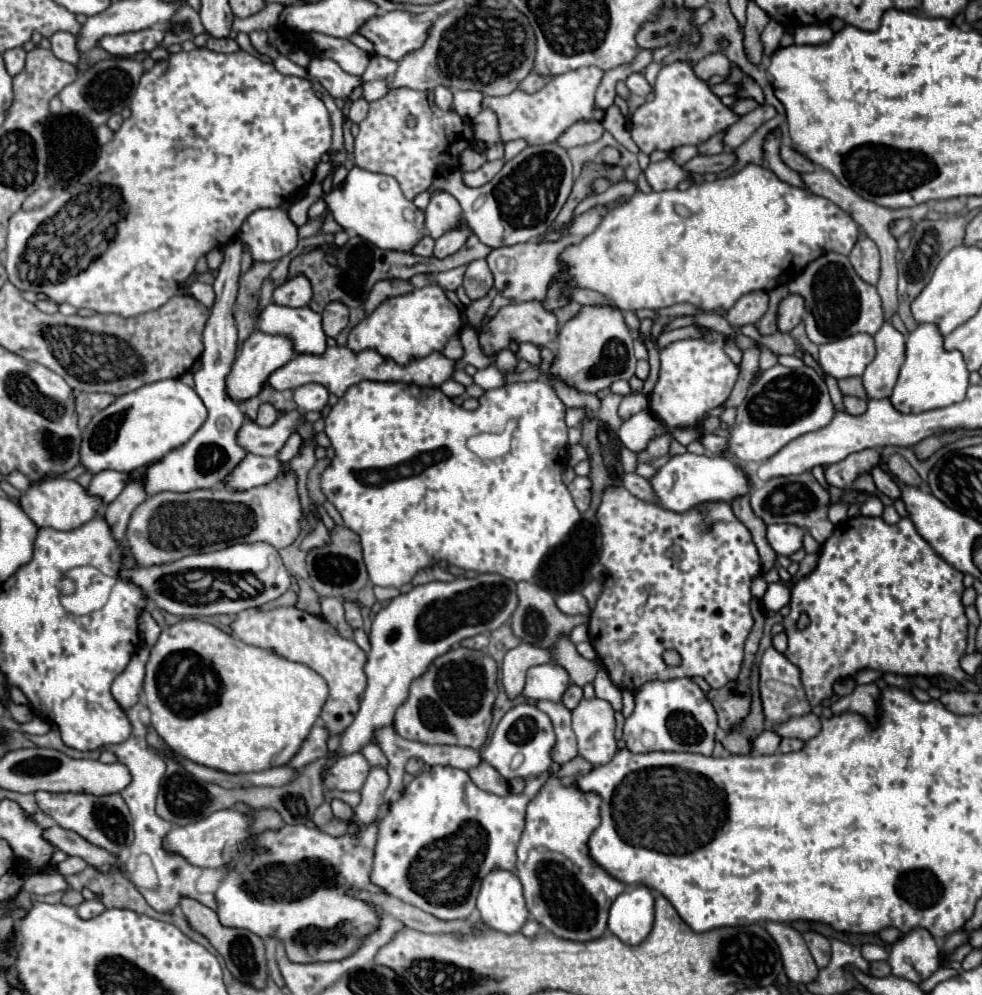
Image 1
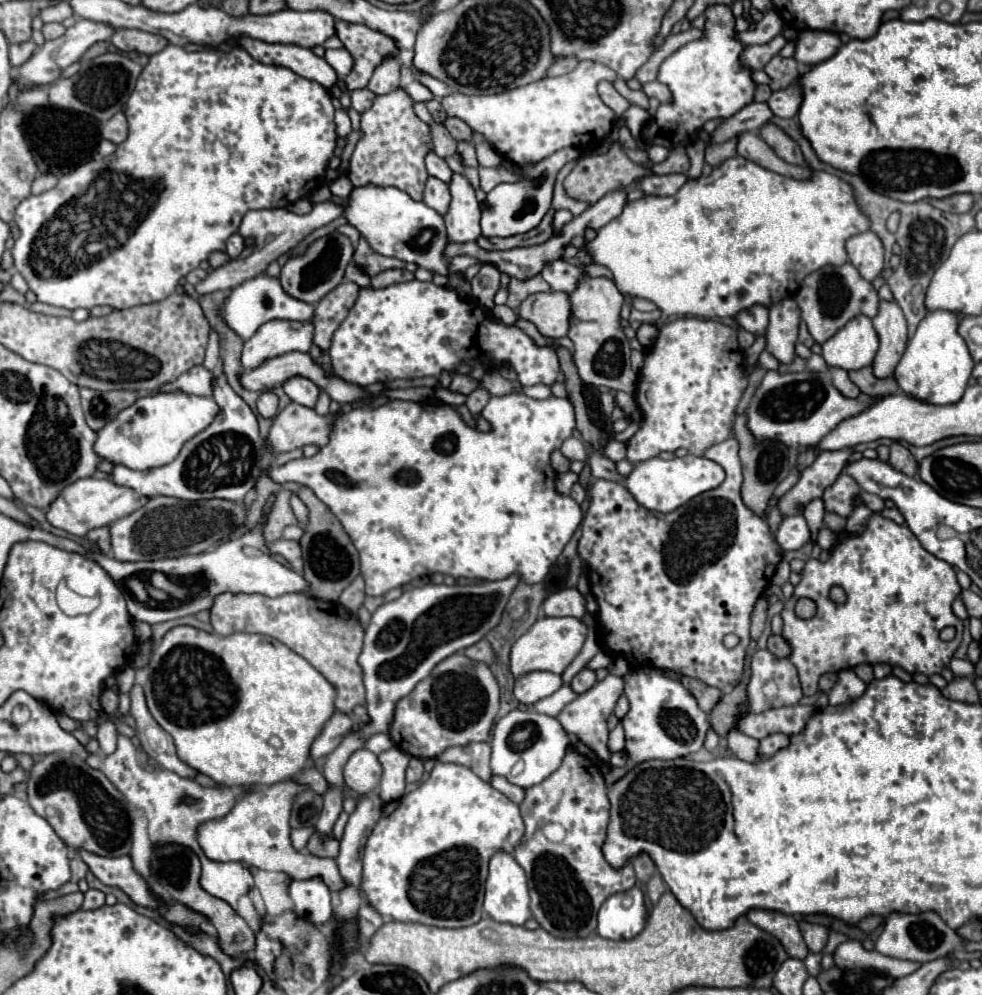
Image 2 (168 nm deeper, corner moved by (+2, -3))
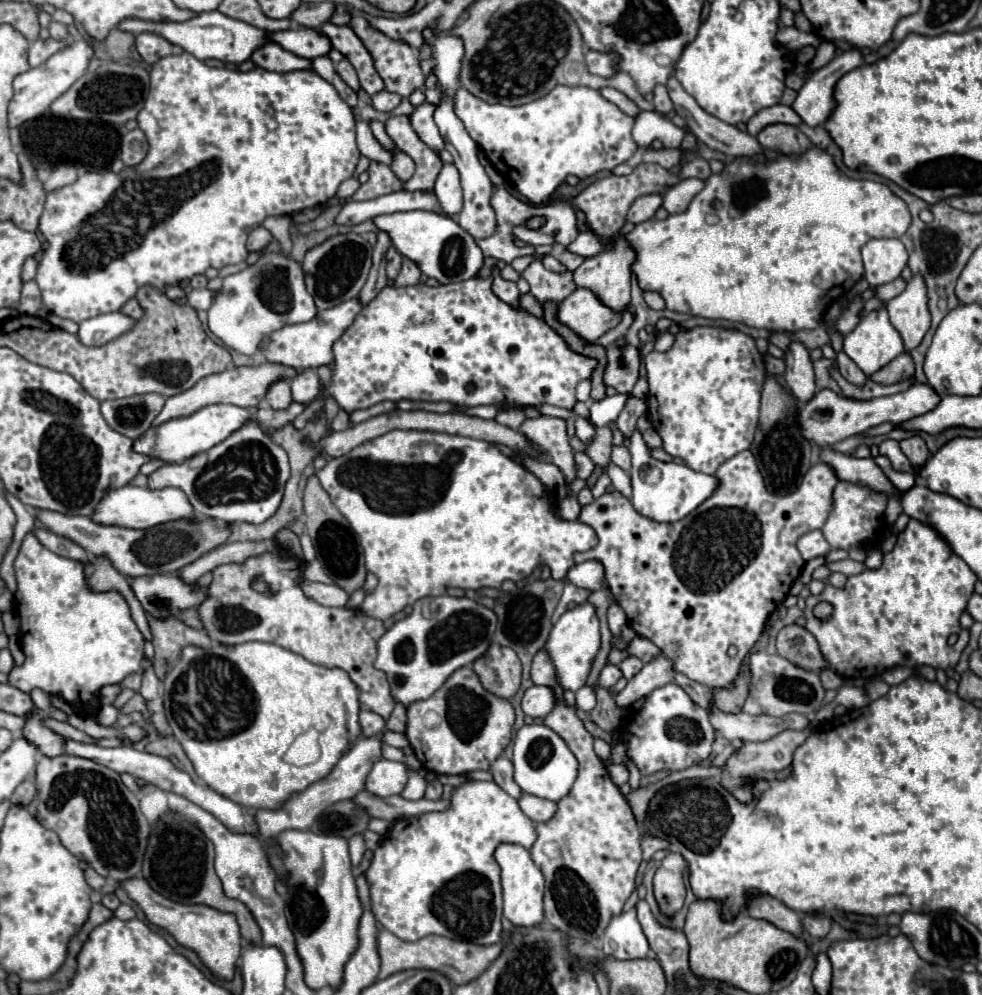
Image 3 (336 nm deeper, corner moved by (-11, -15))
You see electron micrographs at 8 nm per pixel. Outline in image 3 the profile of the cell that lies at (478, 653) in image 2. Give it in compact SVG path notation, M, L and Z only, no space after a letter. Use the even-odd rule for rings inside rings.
M492 643L492 647L472 663L472 669L476 671L482 687L500 699L510 699L520 687L522 665L516 651L510 647Z

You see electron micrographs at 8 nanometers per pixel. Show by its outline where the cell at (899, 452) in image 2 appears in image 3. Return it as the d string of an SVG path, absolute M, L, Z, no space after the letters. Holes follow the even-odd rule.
M914 435L914 437L908 437L908 439L902 439L900 441L900 449L904 451L904 455L910 459L912 467L918 469L926 463L926 459L930 457L930 451L926 447L926 441L920 437L920 435Z

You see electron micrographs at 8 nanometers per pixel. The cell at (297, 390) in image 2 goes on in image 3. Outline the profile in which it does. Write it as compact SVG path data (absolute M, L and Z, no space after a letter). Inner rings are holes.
M304 369L292 379L292 399L308 405L320 393L320 381L316 369Z

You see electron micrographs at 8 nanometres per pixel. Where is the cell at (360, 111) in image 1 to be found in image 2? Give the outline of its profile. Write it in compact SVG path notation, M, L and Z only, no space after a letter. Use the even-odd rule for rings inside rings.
M359 89L359 91L353 91L351 93L351 107L357 111L357 113L363 113L367 111L367 107L371 107L375 95L367 89Z

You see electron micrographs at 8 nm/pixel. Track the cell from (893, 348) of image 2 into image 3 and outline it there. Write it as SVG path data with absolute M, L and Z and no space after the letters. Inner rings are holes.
M914 275L906 289L886 303L892 325L900 331L906 351L912 351L920 345L922 337L930 329L930 311L928 311L928 293L924 279Z

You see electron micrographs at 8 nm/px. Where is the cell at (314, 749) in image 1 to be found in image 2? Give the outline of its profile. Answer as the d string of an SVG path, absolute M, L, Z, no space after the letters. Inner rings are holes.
M335 713L321 729L321 733L317 735L317 739L311 745L311 761L319 761L323 757L327 757L339 743L341 739L351 731L353 721L349 715L343 713Z

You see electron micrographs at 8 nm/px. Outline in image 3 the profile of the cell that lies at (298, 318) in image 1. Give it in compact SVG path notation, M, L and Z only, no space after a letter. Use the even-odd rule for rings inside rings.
M266 253L254 265L248 265L236 275L224 277L222 287L214 293L208 309L208 329L228 347L238 353L254 355L260 341L276 329L292 323L310 321L318 309L312 295L306 291L302 265L282 253Z

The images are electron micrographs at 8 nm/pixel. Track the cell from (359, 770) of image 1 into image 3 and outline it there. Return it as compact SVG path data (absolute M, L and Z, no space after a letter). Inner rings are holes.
M380 759L378 763L374 763L366 779L366 789L380 797L400 795L402 789L406 787L406 781L408 781L408 771L402 763Z

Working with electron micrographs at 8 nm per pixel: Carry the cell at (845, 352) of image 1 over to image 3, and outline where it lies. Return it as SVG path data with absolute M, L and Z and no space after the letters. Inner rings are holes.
M886 307L872 311L844 337L844 351L866 373L872 375L904 351L900 333L888 319Z

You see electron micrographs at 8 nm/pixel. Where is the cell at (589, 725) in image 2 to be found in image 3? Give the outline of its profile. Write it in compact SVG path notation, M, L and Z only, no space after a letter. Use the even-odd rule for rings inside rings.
M660 653L658 657L648 661L642 667L642 671L628 681L626 689L620 691L618 695L614 695L614 699L616 699L618 707L630 707L636 699L646 697L656 687L672 683L674 675L676 675L676 669L674 669L672 659L668 659L664 653Z

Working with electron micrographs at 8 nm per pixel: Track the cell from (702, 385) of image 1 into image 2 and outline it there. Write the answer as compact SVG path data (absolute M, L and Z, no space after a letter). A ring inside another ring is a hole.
M681 317L663 325L639 371L635 401L643 415L639 431L627 443L627 459L639 463L681 447L703 455L707 447L729 439L735 407L747 387L743 363L737 331L721 321Z

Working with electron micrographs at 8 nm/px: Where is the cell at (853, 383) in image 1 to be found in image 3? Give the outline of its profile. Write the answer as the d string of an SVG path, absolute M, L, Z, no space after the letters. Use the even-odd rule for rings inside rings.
M908 351L900 353L892 363L884 365L880 371L872 373L872 381L882 383L882 385L890 385L890 383L898 383L902 379L908 379L914 375L914 363Z

